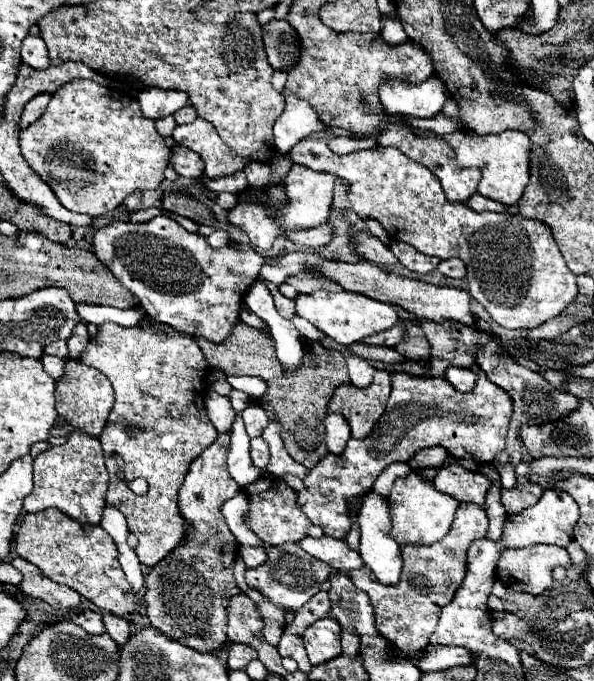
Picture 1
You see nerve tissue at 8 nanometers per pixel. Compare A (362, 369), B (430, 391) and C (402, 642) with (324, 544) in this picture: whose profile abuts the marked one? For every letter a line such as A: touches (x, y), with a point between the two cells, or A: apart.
A: apart
B: touches (334, 537)
C: touches (355, 568)

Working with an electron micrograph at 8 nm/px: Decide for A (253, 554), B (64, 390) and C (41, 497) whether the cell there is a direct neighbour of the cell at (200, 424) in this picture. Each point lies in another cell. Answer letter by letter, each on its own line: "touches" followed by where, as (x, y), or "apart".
A: apart
B: touches (111, 387)
C: touches (106, 469)

